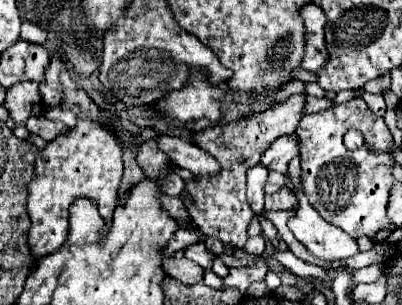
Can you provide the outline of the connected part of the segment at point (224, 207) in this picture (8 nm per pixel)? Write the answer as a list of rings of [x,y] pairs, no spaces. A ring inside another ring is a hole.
[[[293,94],[289,100],[281,102],[277,112],[265,112],[265,116],[253,116],[249,124],[225,124],[225,126],[211,126],[195,136],[195,144],[203,150],[209,150],[211,156],[217,158],[221,164],[219,176],[199,176],[195,182],[187,182],[185,192],[193,198],[193,202],[185,204],[191,212],[193,222],[205,236],[215,236],[223,244],[233,244],[243,248],[249,234],[249,222],[253,218],[253,210],[245,198],[245,172],[259,164],[263,152],[273,144],[275,138],[293,134],[299,126],[301,118],[305,116],[305,94]]]

